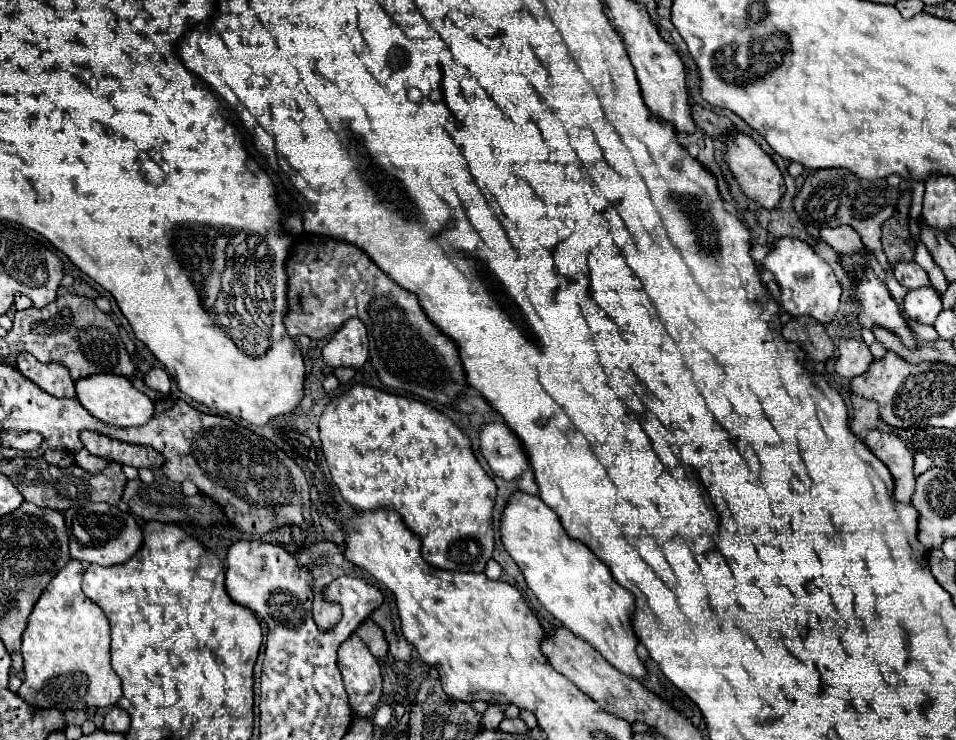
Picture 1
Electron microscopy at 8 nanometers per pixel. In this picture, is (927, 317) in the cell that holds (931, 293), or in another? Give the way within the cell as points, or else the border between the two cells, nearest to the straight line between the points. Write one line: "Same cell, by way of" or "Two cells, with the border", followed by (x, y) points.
Same cell, by way of (929, 317)

